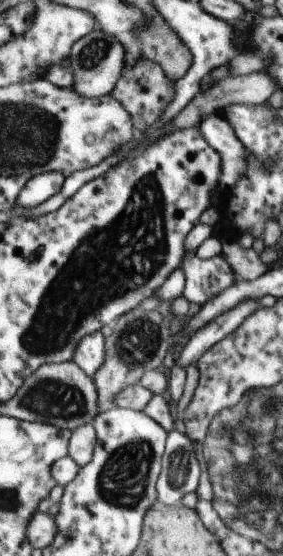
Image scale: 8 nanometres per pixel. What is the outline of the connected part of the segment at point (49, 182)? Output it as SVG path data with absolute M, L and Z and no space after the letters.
M61 171L43 173L33 177L20 192L20 198L16 202L17 206L30 209L43 204L63 188L66 177L66 174Z

